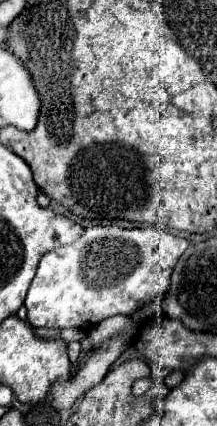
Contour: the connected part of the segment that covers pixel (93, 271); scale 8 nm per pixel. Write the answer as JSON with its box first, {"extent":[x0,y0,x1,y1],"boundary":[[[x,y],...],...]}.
{"extent":[26,227,188,331],"boundary":[[[88,227],[74,243],[58,247],[46,253],[38,265],[36,277],[26,295],[28,323],[32,327],[78,327],[88,331],[96,327],[100,321],[126,315],[130,317],[144,305],[152,303],[156,297],[164,295],[170,287],[170,275],[178,261],[178,257],[188,249],[188,241],[174,233],[148,227],[148,229],[122,229],[122,227]]]}

